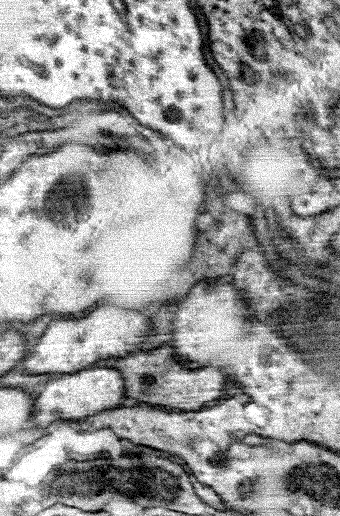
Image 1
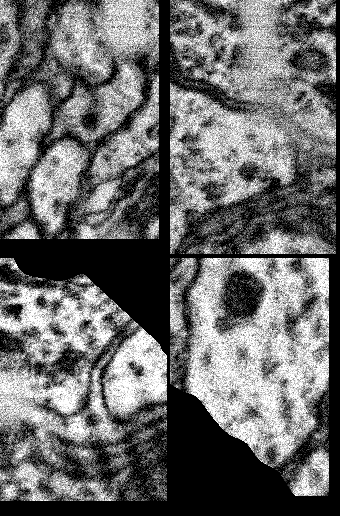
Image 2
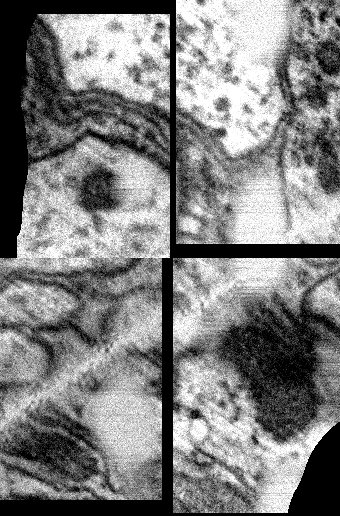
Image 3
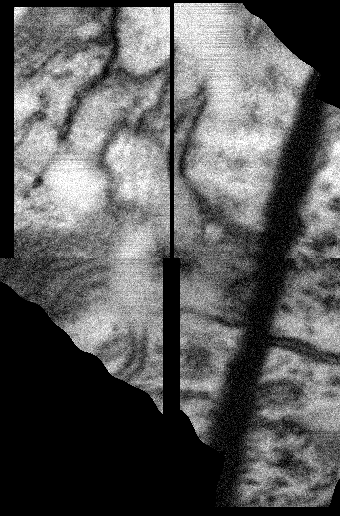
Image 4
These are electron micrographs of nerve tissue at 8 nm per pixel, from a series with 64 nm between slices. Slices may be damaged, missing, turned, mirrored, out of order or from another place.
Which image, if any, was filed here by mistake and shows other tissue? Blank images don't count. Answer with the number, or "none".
none

